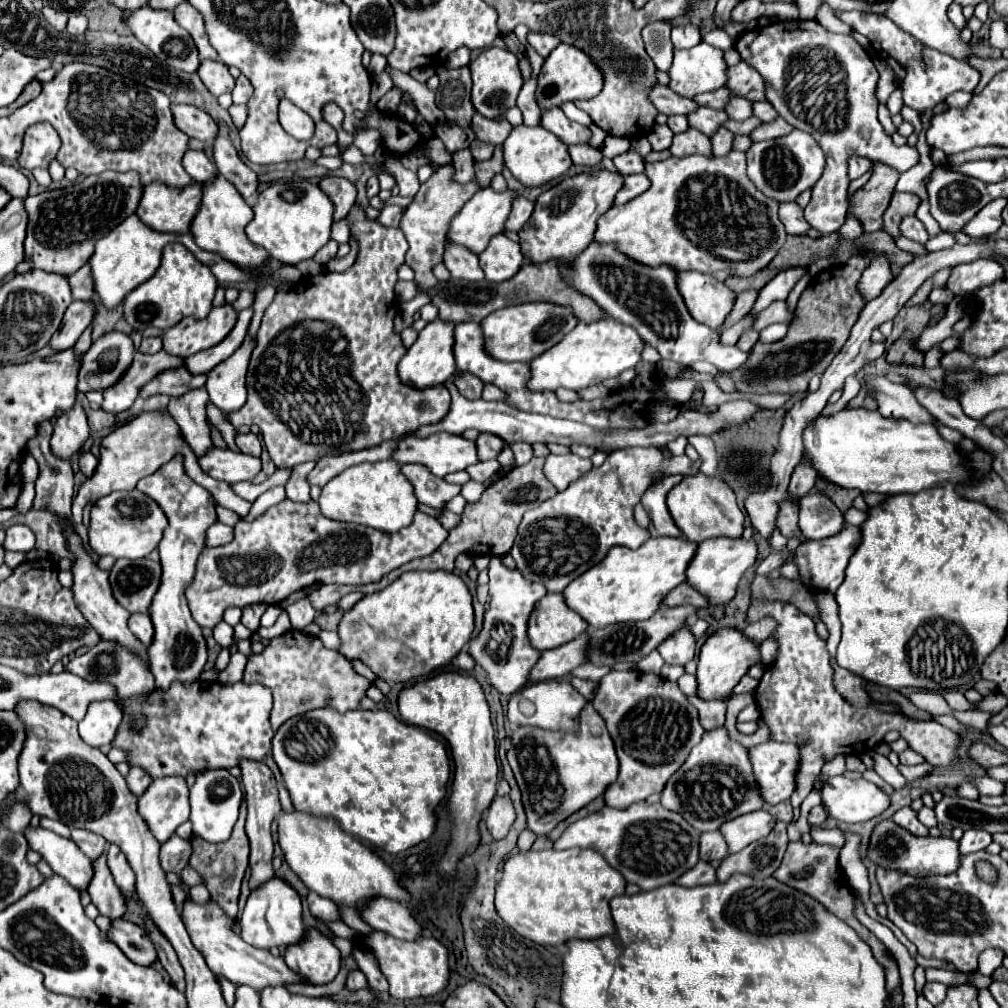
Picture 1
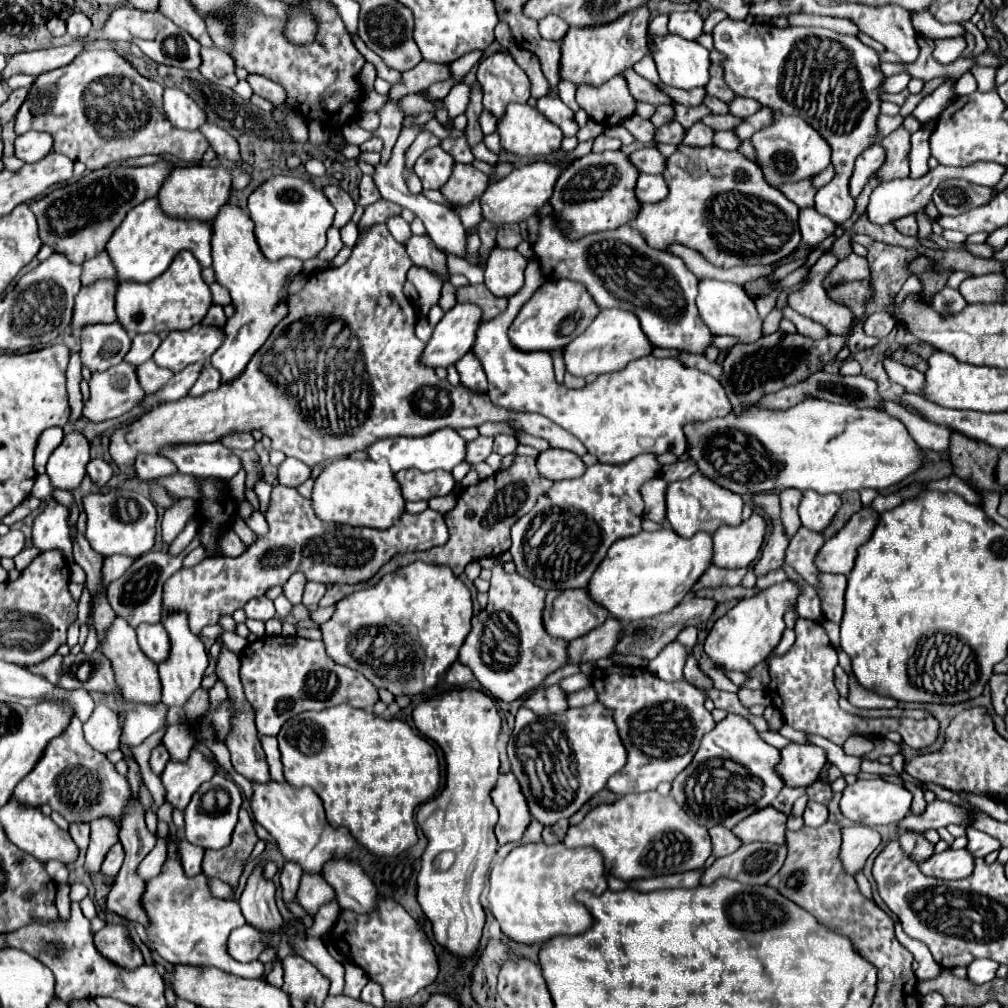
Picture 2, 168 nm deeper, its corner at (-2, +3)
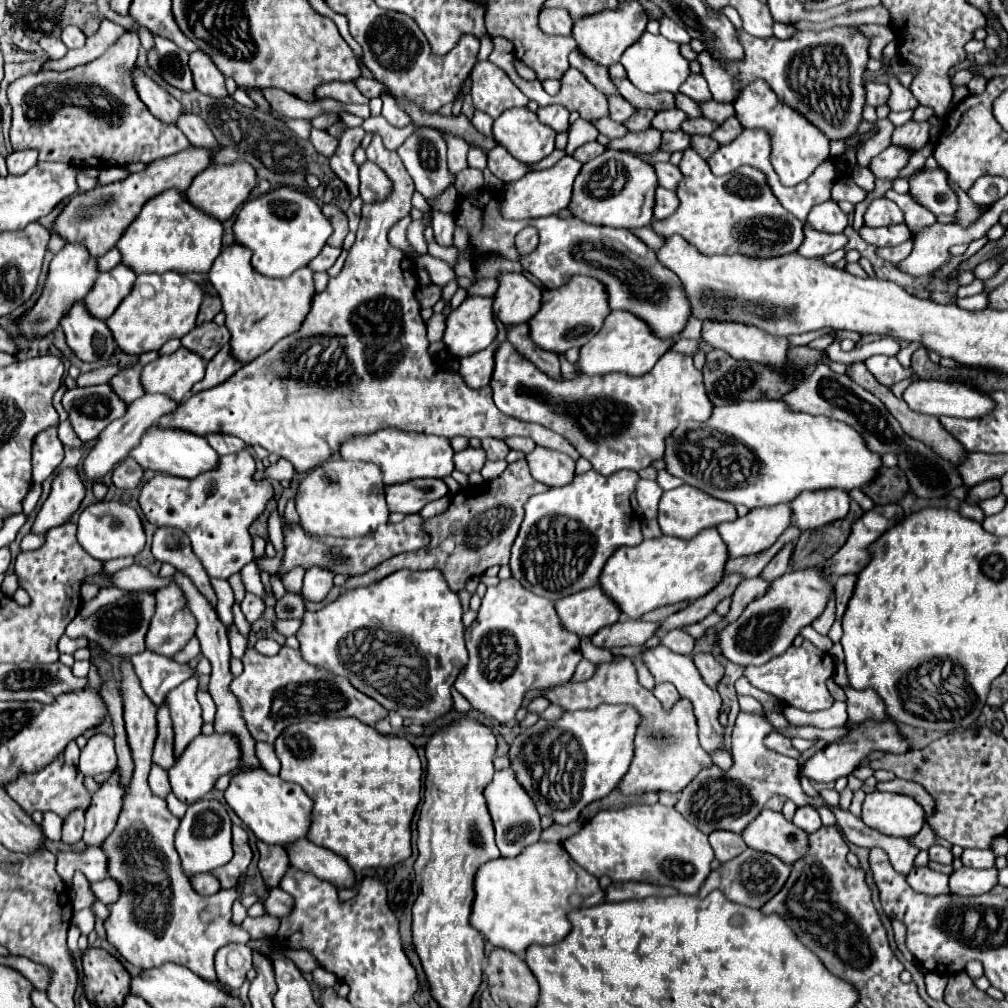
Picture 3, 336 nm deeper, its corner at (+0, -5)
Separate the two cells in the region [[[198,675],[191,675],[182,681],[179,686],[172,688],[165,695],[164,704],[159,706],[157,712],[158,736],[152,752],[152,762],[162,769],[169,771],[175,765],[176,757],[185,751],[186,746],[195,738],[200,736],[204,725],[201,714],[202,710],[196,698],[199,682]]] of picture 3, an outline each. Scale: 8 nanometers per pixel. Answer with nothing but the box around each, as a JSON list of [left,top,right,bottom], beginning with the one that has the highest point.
[[164,675,204,757],[152,704,175,771]]

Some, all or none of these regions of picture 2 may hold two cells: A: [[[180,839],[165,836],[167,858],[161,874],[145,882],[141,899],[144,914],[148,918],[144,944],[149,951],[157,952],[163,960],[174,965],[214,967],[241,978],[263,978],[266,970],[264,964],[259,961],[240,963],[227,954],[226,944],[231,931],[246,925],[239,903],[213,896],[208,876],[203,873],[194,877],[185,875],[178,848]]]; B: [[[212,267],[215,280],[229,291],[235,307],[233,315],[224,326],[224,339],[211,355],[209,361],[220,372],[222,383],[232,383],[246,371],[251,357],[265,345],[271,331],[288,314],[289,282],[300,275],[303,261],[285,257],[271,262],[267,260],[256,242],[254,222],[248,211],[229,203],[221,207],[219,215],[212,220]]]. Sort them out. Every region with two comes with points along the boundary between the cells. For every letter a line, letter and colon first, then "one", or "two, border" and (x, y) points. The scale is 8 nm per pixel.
A: one
B: one

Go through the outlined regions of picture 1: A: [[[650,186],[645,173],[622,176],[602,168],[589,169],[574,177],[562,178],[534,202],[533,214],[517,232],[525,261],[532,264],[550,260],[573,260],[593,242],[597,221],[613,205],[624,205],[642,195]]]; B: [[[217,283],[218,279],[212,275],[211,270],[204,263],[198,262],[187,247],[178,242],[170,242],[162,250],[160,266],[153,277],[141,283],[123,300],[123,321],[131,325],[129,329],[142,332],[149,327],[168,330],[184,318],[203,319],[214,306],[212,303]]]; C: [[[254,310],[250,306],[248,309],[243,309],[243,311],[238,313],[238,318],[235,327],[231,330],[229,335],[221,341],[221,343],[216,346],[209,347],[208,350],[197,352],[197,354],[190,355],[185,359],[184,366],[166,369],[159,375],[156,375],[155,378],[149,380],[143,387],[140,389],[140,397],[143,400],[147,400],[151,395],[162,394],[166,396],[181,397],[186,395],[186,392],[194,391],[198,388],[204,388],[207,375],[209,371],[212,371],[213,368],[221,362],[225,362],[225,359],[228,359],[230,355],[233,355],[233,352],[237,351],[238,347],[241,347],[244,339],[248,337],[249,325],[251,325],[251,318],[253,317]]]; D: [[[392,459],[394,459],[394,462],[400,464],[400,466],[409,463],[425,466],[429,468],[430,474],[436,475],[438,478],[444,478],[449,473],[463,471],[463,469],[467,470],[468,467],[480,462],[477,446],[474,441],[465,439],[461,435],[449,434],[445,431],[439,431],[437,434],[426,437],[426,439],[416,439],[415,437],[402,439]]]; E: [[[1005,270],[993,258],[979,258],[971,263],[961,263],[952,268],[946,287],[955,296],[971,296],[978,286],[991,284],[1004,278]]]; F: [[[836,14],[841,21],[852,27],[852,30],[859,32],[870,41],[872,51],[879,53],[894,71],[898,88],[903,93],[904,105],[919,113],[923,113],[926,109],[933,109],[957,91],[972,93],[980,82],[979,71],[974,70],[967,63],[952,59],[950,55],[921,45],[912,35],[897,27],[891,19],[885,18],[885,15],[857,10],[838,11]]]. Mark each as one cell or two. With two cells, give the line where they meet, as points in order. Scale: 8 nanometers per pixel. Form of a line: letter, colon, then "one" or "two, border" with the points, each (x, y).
A: two, border (624, 176), (620, 188), (612, 199), (613, 204)
B: one
C: two, border (184, 365), (194, 374), (205, 374)
D: one
E: one
F: one

